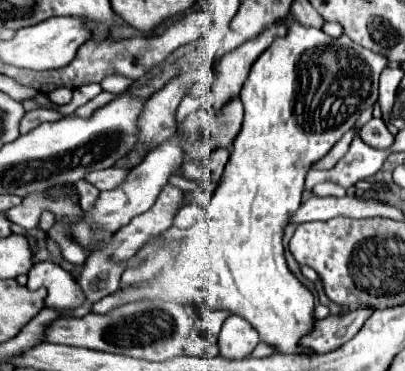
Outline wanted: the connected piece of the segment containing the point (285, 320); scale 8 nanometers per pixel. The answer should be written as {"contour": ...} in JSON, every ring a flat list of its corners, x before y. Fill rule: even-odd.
{"contour":[[293,17,285,19,287,27,289,27,289,33,287,37,283,39,275,39,271,43,271,47,267,47,263,51,263,55,253,63,251,71,249,71,249,77,241,89,241,103,243,103,243,123,241,123,241,131,237,135,237,139,233,141,231,145,231,155,229,155,229,161,225,165,225,171,223,171,223,177,221,177,221,183,217,185,213,197,211,197,211,203,207,205,207,213,203,217,203,223,195,223,193,227,189,229,177,229,177,227,169,227,165,231,165,237,167,239,173,239,177,243,181,243,181,253,177,257,177,269,179,273,187,275,187,277,179,277,183,281,181,283,181,295,197,295,197,299,193,299,193,303,201,303,201,305,211,305,215,309,223,309,223,311,231,311,231,313,237,313,241,317,245,317,259,333,259,339,271,347,275,347,277,353,291,353,291,355,311,355,313,351,305,351,305,347,301,347,299,339,301,335,309,335,309,331,313,329,313,323,315,323,315,297,313,293,291,273,287,261,285,261,285,249,283,249,283,233,285,233,285,227,289,225,289,219,291,215,299,209,301,205,301,195,303,195,303,187,305,187,305,177,309,173,309,169,313,167,313,163,317,163,319,159,323,159,331,149,333,145,347,133,353,129,353,123,357,121,357,117,361,115,361,111,365,107,371,107,373,101,377,101,377,89,379,89,379,75,383,73,383,69,389,65,389,61,365,47,359,47,355,45,353,41,347,41,347,37,339,37,339,39,331,39,329,35,325,35,321,29,311,29,311,27,303,27,299,25,299,21,295,21],[191,265,207,265,205,269,201,269,201,273,193,271]]}

